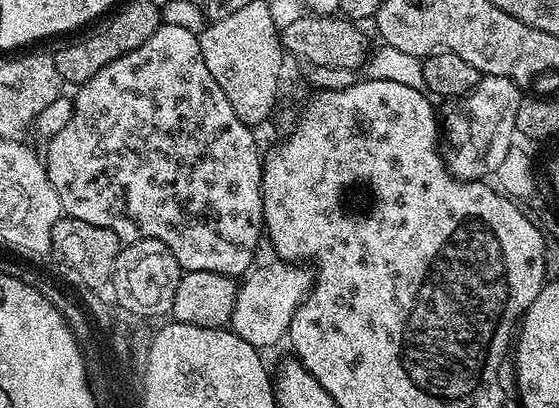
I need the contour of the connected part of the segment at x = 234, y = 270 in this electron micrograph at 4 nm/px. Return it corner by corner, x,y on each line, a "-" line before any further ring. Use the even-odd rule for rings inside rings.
163,23
161,27
156,29
156,33
152,33
152,37
148,37
148,41
144,41
144,45
140,45
140,49
132,49
132,53
124,53
120,57
116,57
116,61
112,61
108,65
104,65
104,69
100,69
100,73
96,73
96,77
92,77
87,83
81,84
77,88
76,93
73,92
74,112
68,121
68,125
64,125
64,129
60,129
60,133
49,136
46,147
46,155
44,151
44,162
46,172
48,173
48,181
52,181
52,189
56,189
56,197
60,197
60,205
63,212
69,218
76,221
88,221
88,225
100,225
104,229
112,229
112,233
116,233
123,244
135,243
136,241
144,241
145,239
155,239
164,245
168,245
168,249
172,249
172,257
176,257
176,261
181,265
183,272
188,271
207,271
208,273
220,273
221,275
229,275
231,277
245,276
251,267
255,266
258,255
258,242
264,239
264,220
262,218
262,161
263,156
258,155
258,143
254,140
255,132
244,121
240,121
240,117
236,117
236,112
232,109
232,101
228,101
228,97
224,97
224,89
220,89
220,85
216,85
212,73
208,73
208,65
204,65
204,53
200,53
200,41
198,36
192,34
188,29
180,29
180,25
168,25

